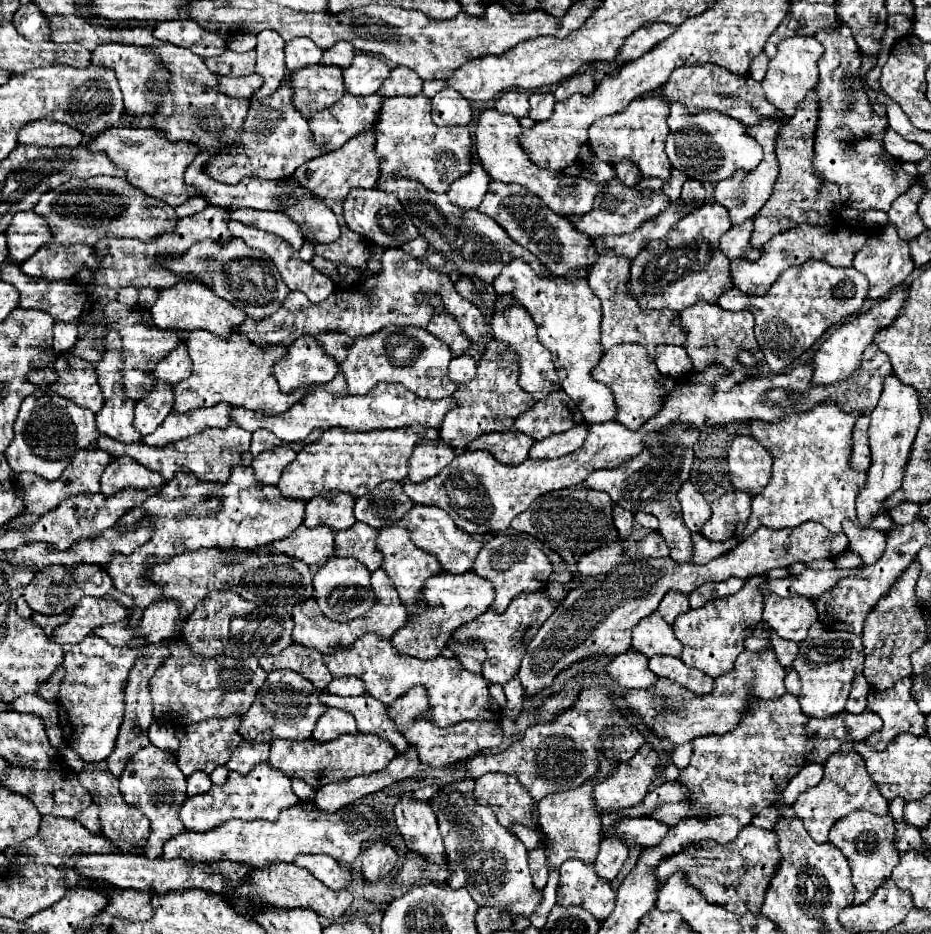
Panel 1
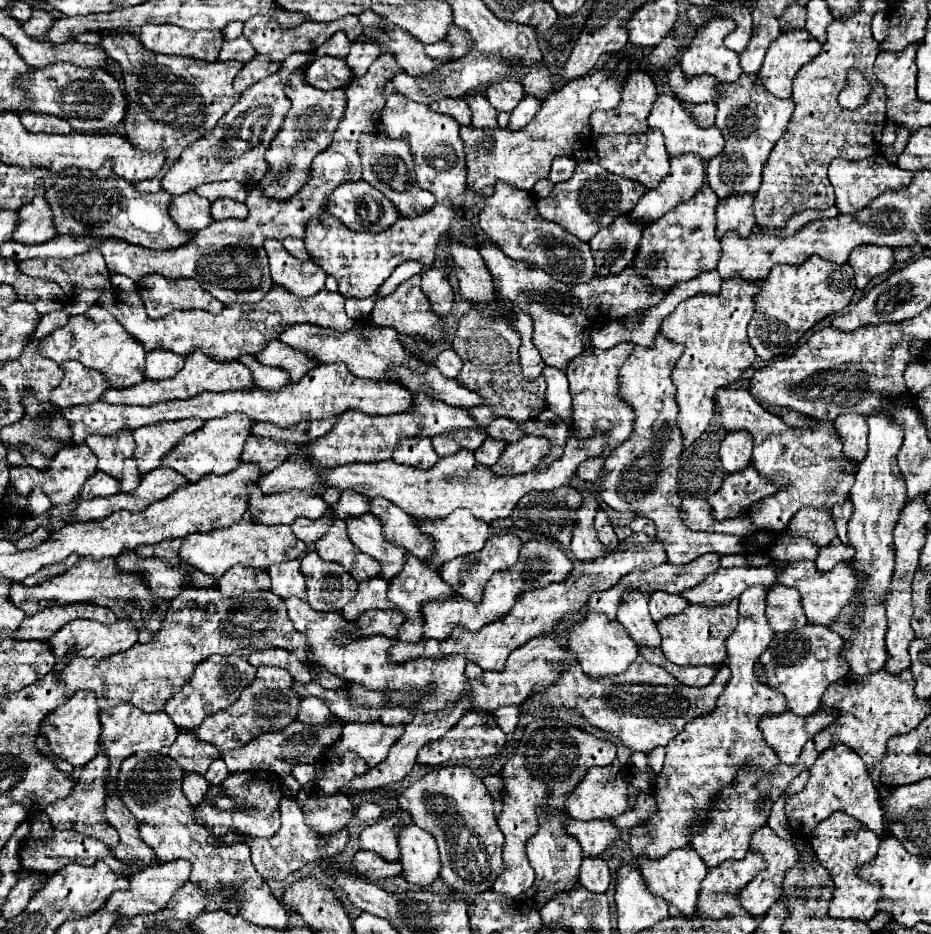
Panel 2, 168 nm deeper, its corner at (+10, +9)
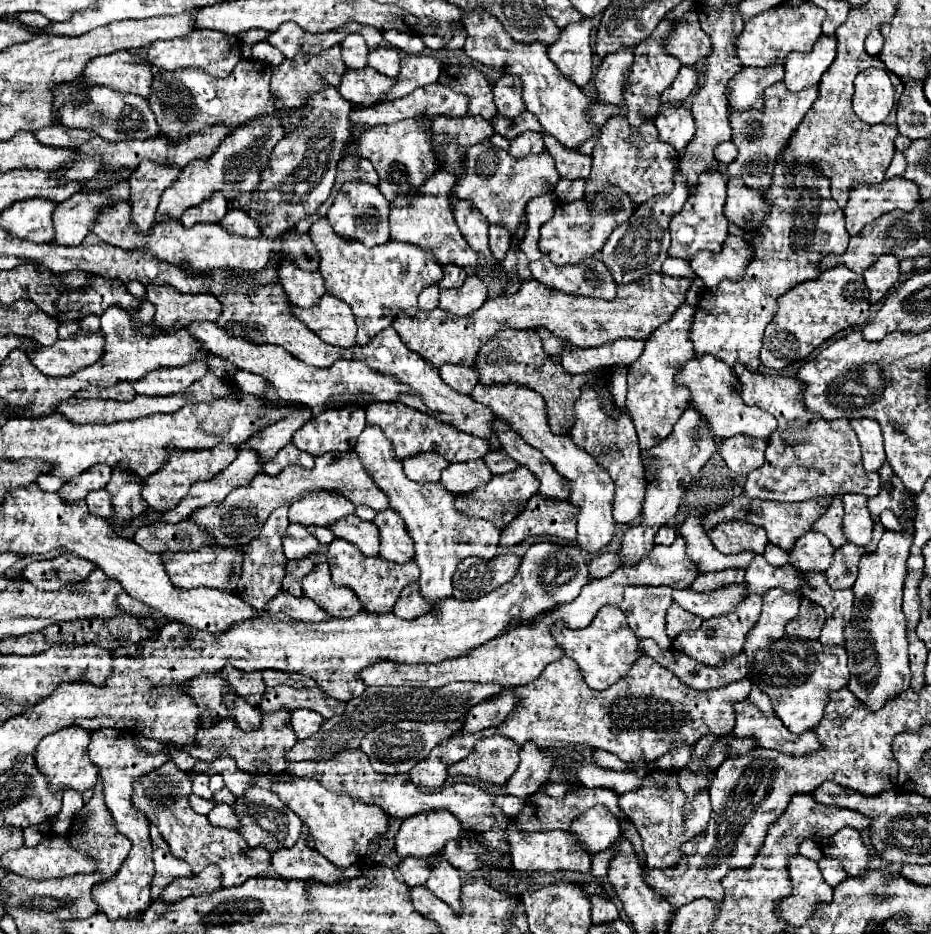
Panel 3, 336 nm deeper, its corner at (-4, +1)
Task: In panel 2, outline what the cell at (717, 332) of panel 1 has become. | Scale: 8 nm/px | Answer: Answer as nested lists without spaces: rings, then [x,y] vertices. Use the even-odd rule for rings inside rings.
[[[727,278],[721,284],[719,294],[709,296],[709,294],[697,294],[693,298],[683,300],[661,324],[661,334],[671,338],[677,344],[685,346],[685,352],[677,360],[673,368],[673,384],[677,388],[677,428],[683,434],[683,448],[689,448],[709,426],[711,416],[713,416],[713,394],[717,388],[723,388],[727,384],[733,384],[739,380],[741,372],[751,368],[755,360],[755,352],[749,346],[747,340],[747,324],[755,312],[755,296],[761,292],[761,280],[751,282],[751,288],[747,284],[741,284],[741,278]]]

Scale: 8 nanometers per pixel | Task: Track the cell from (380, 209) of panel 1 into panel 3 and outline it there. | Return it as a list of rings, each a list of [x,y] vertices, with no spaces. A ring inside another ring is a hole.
[[[347,182],[339,190],[333,206],[329,208],[327,218],[329,218],[331,226],[335,228],[335,232],[339,232],[347,238],[349,236],[357,238],[365,246],[377,246],[377,244],[389,242],[389,212],[391,212],[389,202],[379,192],[377,186],[371,186],[365,182]]]

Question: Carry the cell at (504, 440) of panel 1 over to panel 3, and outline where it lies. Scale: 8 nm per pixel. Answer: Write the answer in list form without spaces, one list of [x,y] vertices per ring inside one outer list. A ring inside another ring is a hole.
[[[489,452],[487,456],[485,456],[485,462],[487,462],[487,466],[489,466],[489,470],[491,470],[491,474],[505,474],[505,472],[511,472],[511,470],[515,470],[515,466],[517,466],[517,462],[513,460],[513,458],[509,458],[505,452]]]

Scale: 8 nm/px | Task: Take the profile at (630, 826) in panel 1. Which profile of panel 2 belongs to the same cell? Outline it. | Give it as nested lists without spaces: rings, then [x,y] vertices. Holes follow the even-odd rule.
[[[569,818],[569,822],[565,822],[565,830],[569,830],[569,834],[573,834],[573,838],[577,838],[581,842],[581,850],[585,854],[585,858],[589,856],[599,856],[613,840],[619,838],[619,828],[615,828],[611,824],[611,820],[593,820],[593,822],[581,822],[581,820],[573,820]]]

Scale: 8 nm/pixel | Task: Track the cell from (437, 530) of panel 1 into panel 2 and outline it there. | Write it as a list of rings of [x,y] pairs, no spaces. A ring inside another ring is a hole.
[[[373,498],[369,504],[371,504],[369,514],[381,520],[387,542],[405,548],[419,560],[425,560],[433,554],[431,538],[419,532],[417,522],[409,514],[405,514],[399,506],[393,506],[393,502],[385,498]]]

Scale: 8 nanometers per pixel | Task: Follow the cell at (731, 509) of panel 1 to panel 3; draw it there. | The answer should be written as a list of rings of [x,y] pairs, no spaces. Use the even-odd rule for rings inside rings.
[[[737,366],[737,376],[743,384],[743,402],[759,406],[773,414],[779,422],[777,432],[769,440],[765,464],[747,474],[743,488],[745,498],[763,498],[777,502],[803,502],[831,494],[865,494],[869,498],[879,494],[879,474],[869,474],[861,464],[861,450],[857,434],[847,420],[827,422],[819,414],[811,414],[801,400],[801,384],[789,376],[771,376],[749,372]]]

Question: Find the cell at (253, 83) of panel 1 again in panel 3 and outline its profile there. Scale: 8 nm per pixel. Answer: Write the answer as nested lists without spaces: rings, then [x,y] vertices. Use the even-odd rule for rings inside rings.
[[[333,46],[331,50],[325,50],[319,56],[313,54],[297,54],[291,60],[283,60],[283,64],[273,68],[271,74],[271,94],[275,98],[277,108],[301,108],[307,100],[305,96],[311,94],[311,90],[319,90],[319,86],[337,86],[339,78],[343,74],[345,66],[339,58],[339,46]]]

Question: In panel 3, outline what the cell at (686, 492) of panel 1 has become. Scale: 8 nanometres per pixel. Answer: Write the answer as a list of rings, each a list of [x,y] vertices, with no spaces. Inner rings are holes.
[[[729,520],[713,526],[707,532],[709,540],[715,544],[715,548],[723,554],[735,554],[741,550],[753,550],[755,554],[763,554],[767,546],[767,536],[761,526],[741,522],[741,520]]]

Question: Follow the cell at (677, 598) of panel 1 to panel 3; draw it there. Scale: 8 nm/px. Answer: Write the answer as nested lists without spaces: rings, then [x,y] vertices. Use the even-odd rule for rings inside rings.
[[[673,602],[671,608],[667,610],[667,636],[675,638],[683,630],[697,630],[701,626],[701,622],[703,622],[703,618],[683,610],[677,602]]]

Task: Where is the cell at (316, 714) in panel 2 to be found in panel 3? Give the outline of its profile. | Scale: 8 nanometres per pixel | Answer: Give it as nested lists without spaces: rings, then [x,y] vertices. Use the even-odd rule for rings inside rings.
[[[299,708],[299,710],[293,710],[291,714],[291,726],[297,734],[297,738],[309,738],[311,734],[315,734],[319,730],[319,726],[323,724],[323,716],[315,710],[307,710],[307,708]]]

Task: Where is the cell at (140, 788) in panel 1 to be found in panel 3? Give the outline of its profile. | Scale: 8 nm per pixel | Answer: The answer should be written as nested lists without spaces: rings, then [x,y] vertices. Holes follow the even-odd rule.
[[[165,762],[163,766],[155,768],[153,772],[141,776],[133,786],[133,802],[151,824],[155,824],[169,844],[171,854],[183,858],[191,870],[197,874],[205,866],[217,866],[223,874],[222,888],[231,888],[241,885],[249,876],[269,876],[271,874],[271,854],[263,848],[249,848],[243,842],[241,834],[229,828],[213,826],[207,816],[193,812],[189,806],[191,796],[191,774],[179,770],[175,762]]]

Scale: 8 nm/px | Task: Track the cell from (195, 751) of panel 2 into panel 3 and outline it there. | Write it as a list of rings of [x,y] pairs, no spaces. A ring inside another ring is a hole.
[[[197,772],[193,776],[193,794],[201,796],[201,798],[213,798],[213,792],[209,790],[209,776]]]

